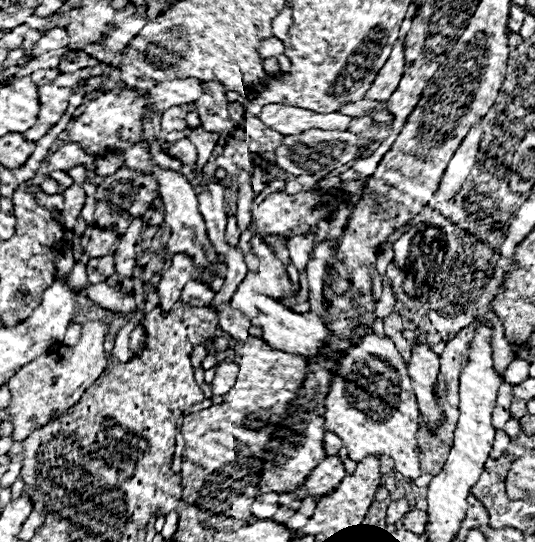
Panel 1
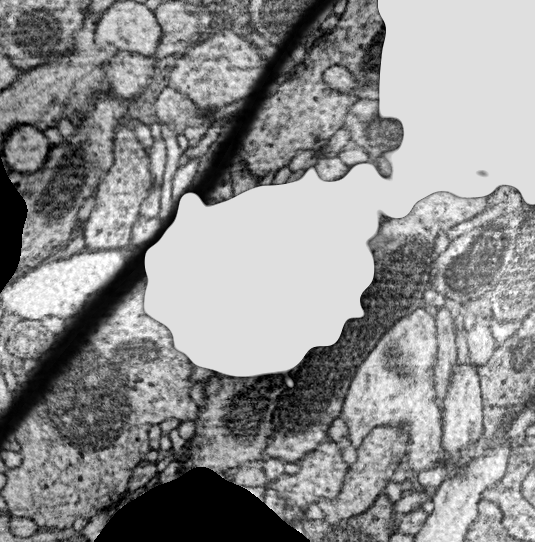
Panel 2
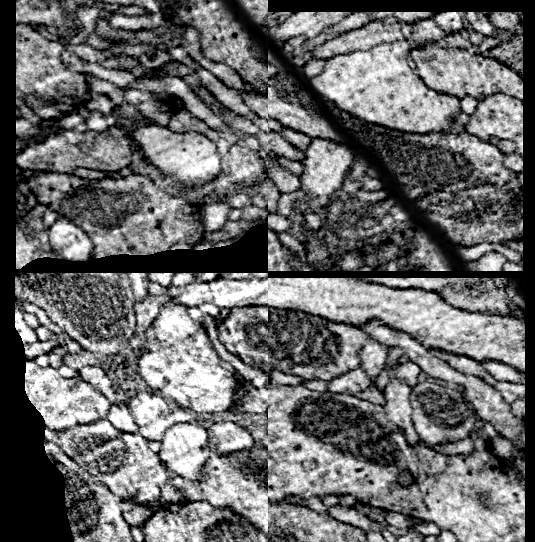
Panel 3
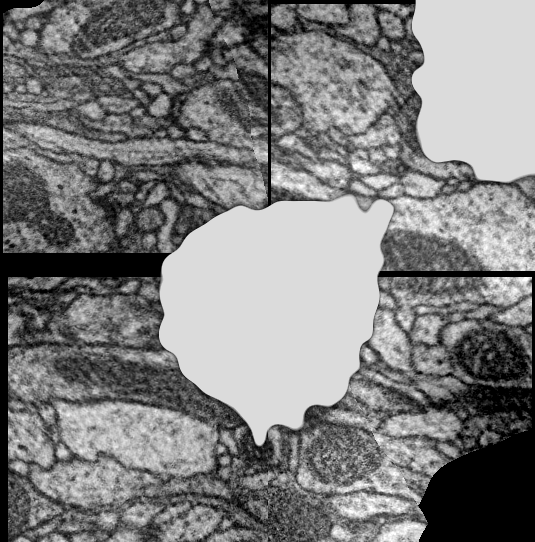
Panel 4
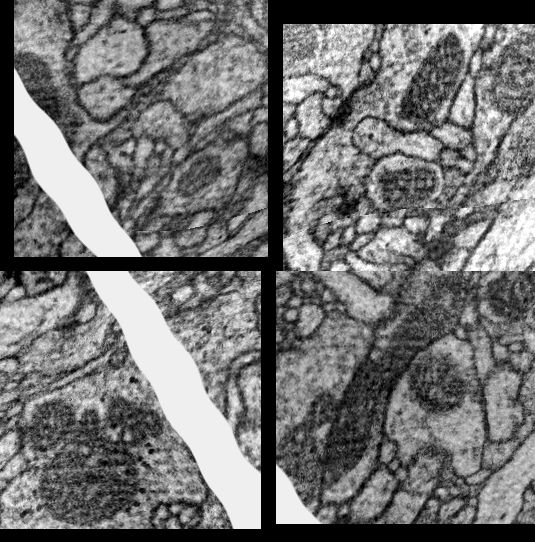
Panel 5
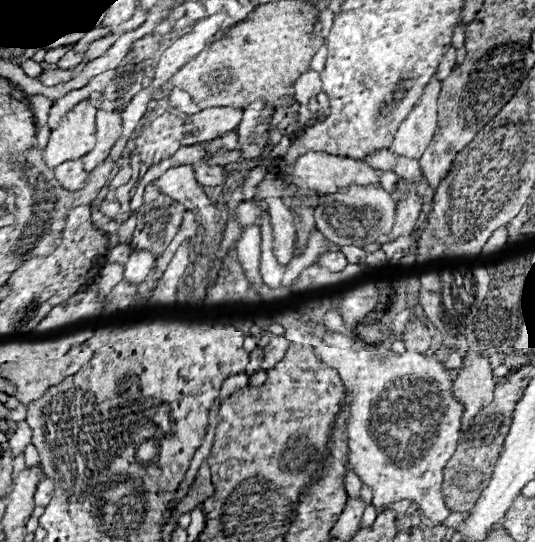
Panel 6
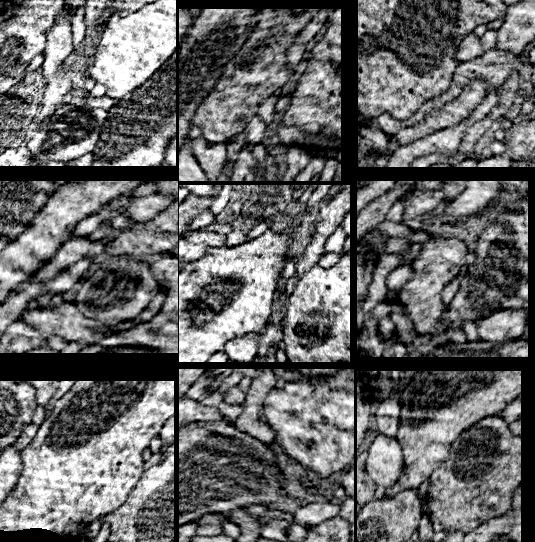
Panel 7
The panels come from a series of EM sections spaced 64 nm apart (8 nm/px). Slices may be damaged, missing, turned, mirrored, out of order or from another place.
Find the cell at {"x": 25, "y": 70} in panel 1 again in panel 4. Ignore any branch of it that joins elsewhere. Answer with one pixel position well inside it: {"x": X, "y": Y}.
{"x": 391, "y": 25}

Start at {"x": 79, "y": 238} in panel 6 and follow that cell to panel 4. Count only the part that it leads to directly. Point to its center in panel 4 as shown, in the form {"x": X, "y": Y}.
{"x": 158, "y": 58}

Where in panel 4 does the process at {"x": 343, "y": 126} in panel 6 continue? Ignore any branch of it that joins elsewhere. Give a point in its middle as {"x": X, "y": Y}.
{"x": 490, "y": 240}

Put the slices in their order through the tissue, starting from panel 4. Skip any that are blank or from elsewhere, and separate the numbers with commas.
4, 7, 3, 2, 5, 1, 6

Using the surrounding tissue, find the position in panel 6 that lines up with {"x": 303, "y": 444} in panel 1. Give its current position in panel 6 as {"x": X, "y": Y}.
{"x": 325, "y": 490}

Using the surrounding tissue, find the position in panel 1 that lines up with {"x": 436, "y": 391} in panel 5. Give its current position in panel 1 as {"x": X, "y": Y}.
{"x": 373, "y": 393}

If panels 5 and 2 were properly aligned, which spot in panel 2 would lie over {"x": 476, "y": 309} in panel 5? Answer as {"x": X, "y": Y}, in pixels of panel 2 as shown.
{"x": 440, "y": 281}

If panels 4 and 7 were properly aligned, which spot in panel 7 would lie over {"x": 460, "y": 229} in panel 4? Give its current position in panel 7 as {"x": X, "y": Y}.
{"x": 115, "y": 439}

